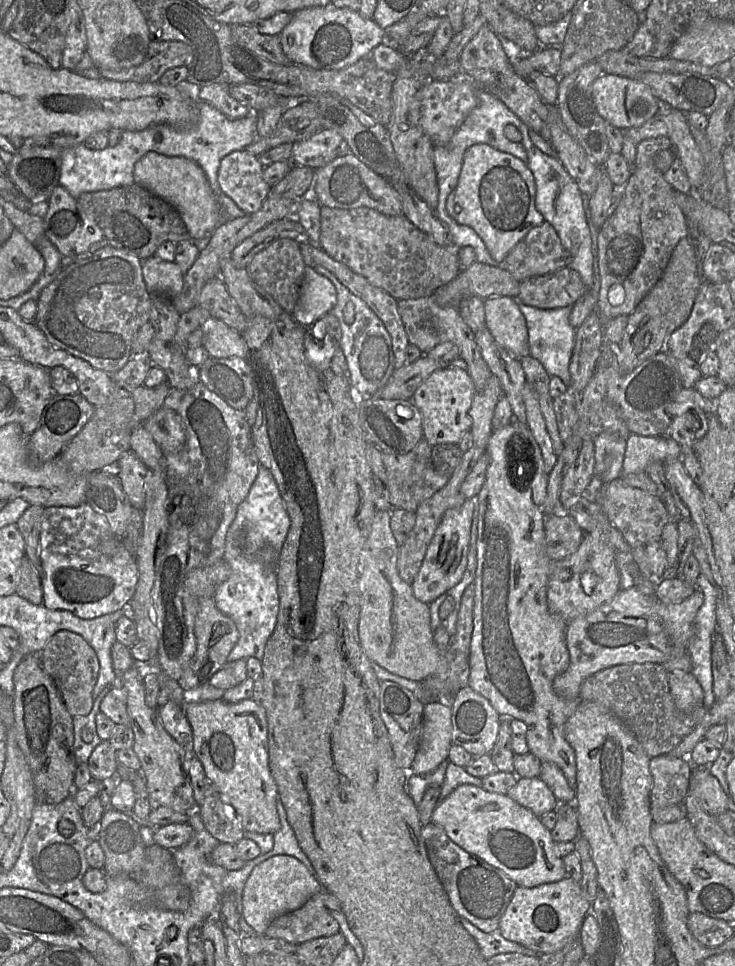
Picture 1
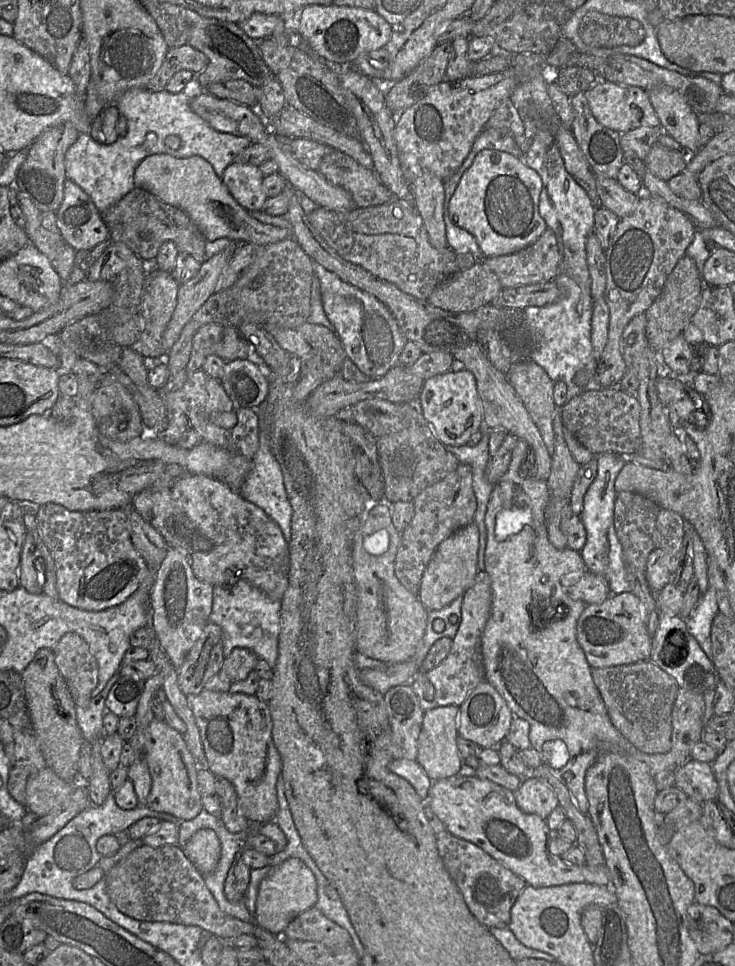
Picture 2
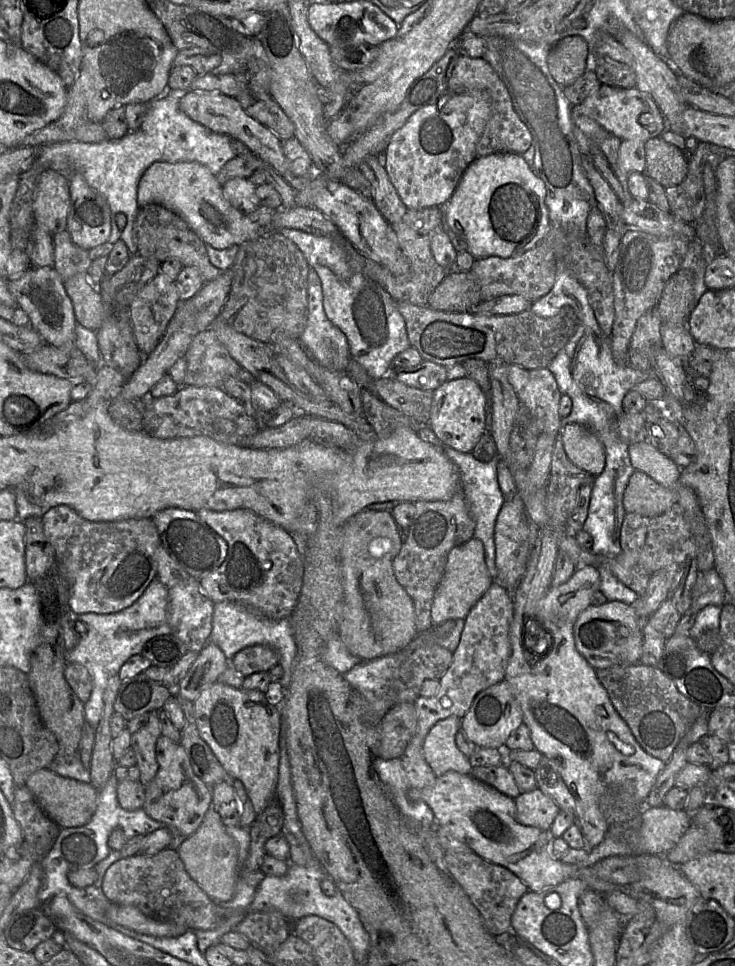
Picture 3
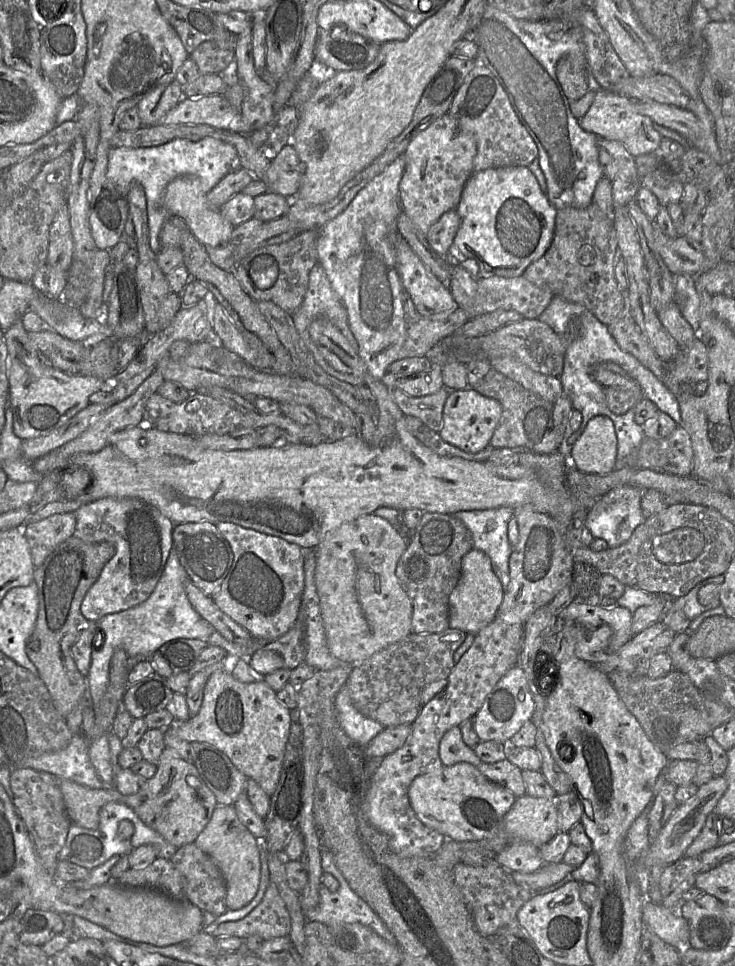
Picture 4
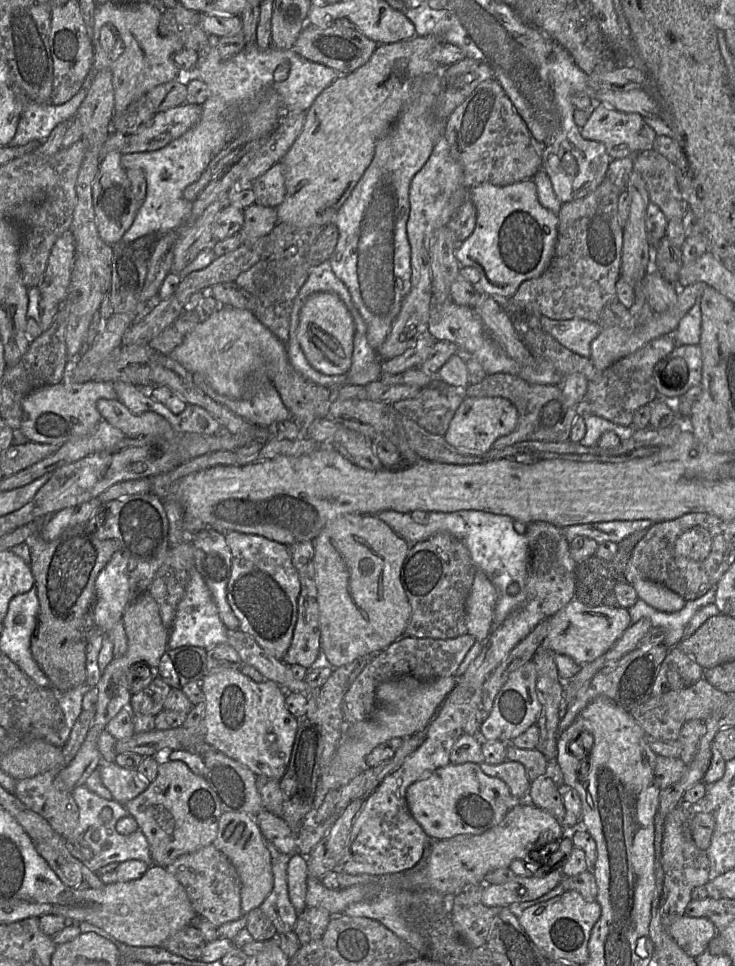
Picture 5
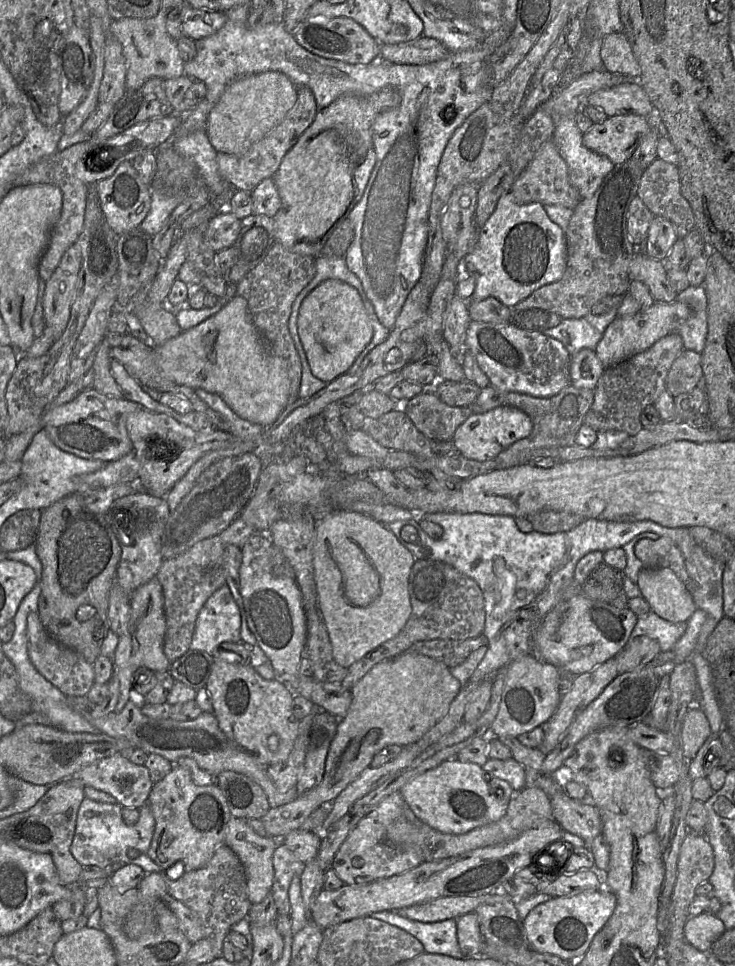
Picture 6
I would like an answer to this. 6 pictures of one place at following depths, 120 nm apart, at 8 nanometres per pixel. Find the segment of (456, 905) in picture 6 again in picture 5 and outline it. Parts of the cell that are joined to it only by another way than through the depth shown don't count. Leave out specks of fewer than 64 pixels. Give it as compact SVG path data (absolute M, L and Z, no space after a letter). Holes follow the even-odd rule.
M543 869L534 876L515 876L503 884L486 884L481 901L488 907L508 908L513 904L535 900L548 893L564 878L561 869ZM542 871L545 871L543 874Z

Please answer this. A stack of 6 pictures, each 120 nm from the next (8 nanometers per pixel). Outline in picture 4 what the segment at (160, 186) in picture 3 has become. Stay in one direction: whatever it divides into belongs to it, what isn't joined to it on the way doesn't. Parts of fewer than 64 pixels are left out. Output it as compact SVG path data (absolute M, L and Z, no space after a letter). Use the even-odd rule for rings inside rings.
M186 175L172 180L165 189L162 204L171 215L180 217L206 248L215 248L230 242L234 227L223 218L220 210L209 205L207 194L202 191L197 177Z

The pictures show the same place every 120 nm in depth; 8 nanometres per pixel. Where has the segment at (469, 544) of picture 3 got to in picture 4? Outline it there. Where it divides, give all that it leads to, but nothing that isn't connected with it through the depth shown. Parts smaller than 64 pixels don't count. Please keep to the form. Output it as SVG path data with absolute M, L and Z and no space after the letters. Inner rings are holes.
M473 548L462 558L459 581L449 596L449 626L476 635L495 620L503 598L504 588L493 571L490 558L483 551Z

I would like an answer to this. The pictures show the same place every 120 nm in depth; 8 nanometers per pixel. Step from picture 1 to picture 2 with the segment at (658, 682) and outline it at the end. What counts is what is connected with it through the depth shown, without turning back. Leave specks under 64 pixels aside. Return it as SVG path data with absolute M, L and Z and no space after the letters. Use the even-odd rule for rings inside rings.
M650 660L592 668L591 674L612 724L632 745L647 754L671 749L671 714L679 687L670 675Z

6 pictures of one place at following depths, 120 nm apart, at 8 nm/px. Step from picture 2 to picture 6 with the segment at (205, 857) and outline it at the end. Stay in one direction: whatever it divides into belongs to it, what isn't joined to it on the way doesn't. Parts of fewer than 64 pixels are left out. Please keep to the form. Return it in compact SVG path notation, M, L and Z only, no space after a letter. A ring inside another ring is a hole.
M232 817L227 823L224 844L234 851L244 867L249 902L253 905L264 900L273 885L272 858L280 840L273 837L262 837L249 826L246 819Z

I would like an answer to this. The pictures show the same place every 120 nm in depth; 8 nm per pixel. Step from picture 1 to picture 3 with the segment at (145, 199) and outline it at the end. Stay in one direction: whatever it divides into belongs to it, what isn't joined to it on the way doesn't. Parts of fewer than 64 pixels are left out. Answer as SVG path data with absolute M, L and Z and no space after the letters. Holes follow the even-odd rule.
M160 204L139 207L133 225L133 236L138 255L154 258L160 262L170 258L177 259L184 267L198 269L205 283L216 279L223 272L211 264L203 240L179 215Z

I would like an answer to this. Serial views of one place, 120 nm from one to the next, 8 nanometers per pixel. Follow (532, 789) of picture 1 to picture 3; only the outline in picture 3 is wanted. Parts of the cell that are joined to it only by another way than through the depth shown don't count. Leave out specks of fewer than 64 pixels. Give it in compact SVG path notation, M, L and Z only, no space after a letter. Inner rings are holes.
M538 787L532 791L521 792L515 799L515 819L525 826L533 826L549 831L560 811L556 802Z

